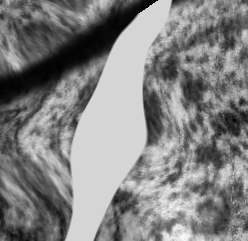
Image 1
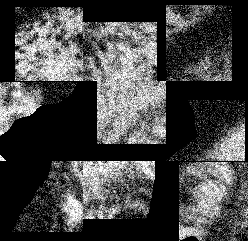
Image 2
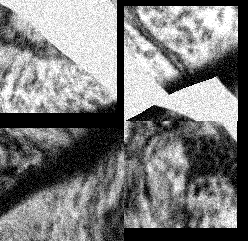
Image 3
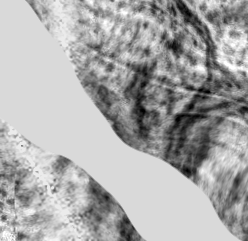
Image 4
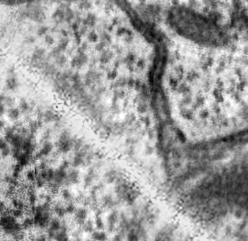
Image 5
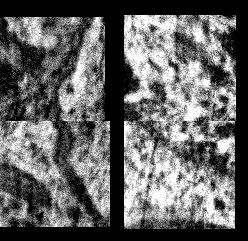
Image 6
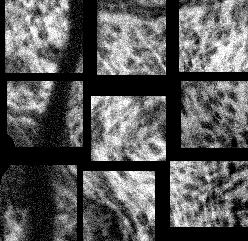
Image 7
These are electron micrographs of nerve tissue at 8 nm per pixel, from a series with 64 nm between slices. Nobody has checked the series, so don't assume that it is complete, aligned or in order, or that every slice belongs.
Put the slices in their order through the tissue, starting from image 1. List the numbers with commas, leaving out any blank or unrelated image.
1, 5, 6, 3, 4, 7, 2

